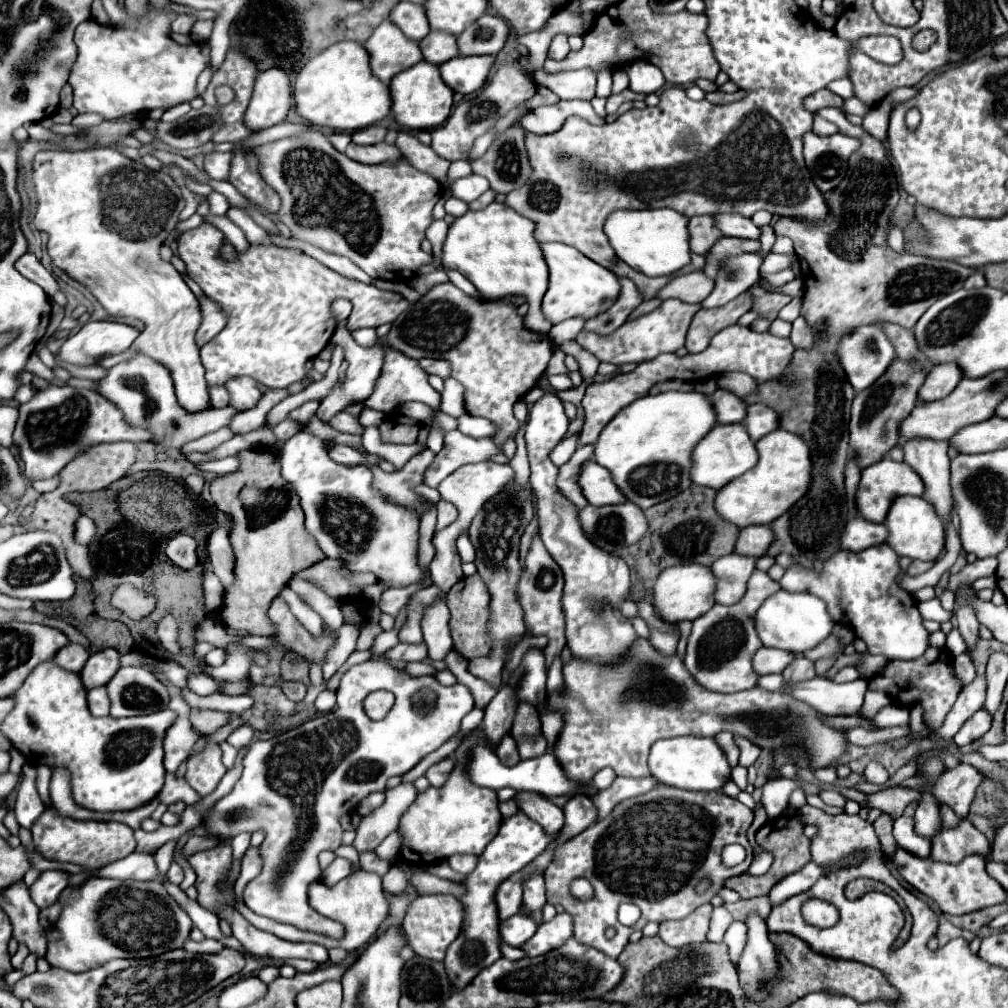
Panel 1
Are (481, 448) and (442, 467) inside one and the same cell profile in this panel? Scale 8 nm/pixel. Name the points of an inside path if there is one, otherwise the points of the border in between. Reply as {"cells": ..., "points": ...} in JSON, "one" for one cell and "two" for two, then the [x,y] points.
{"cells":"one","points":[[461,458]]}

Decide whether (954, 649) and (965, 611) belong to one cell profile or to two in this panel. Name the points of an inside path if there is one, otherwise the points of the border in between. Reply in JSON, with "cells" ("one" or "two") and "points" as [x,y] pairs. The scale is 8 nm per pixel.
{"cells":"two","points":[[956,626],[958,628],[958,631],[960,631],[960,633],[962,634],[965,644],[967,645],[967,649],[965,650],[965,652]]}

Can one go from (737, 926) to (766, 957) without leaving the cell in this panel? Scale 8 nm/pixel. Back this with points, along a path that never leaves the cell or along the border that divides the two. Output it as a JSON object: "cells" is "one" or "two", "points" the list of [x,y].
{"cells":"two","points":[[737,964],[747,939],[747,927],[744,922]]}

